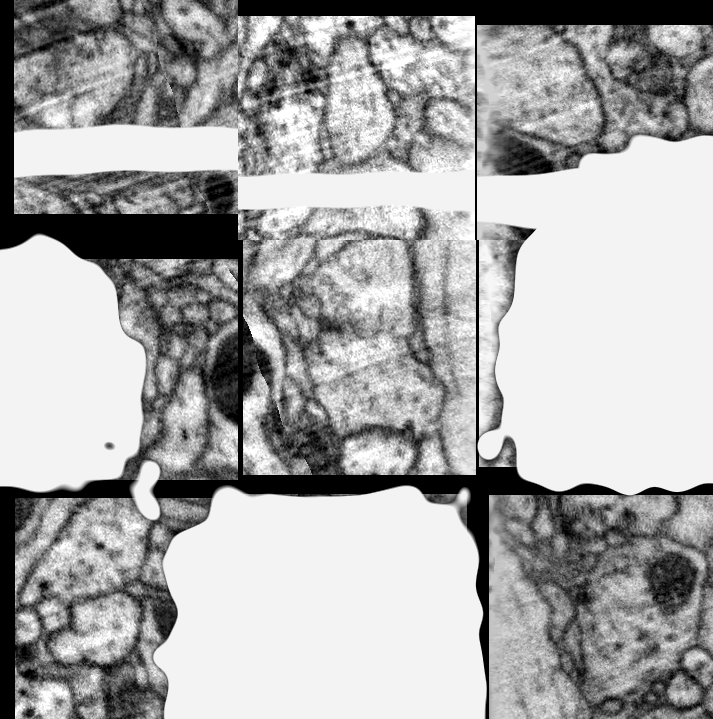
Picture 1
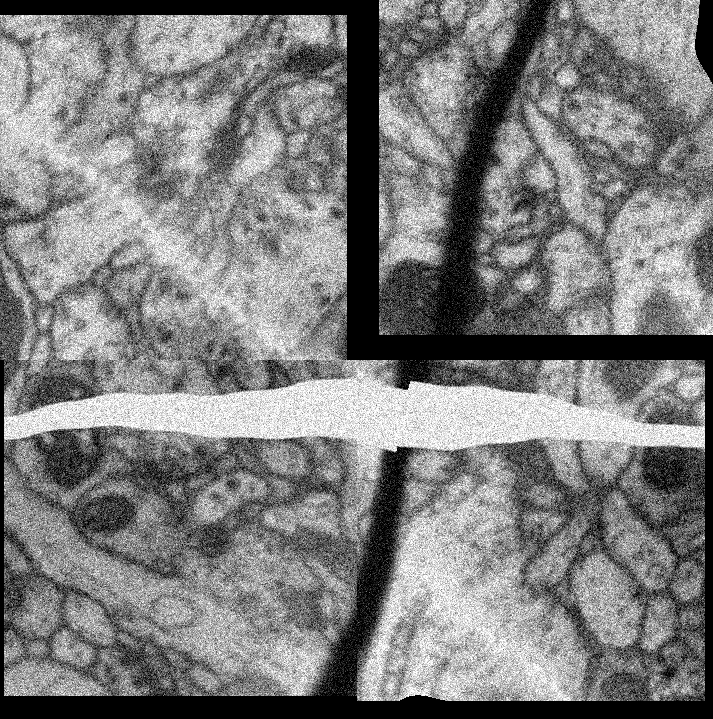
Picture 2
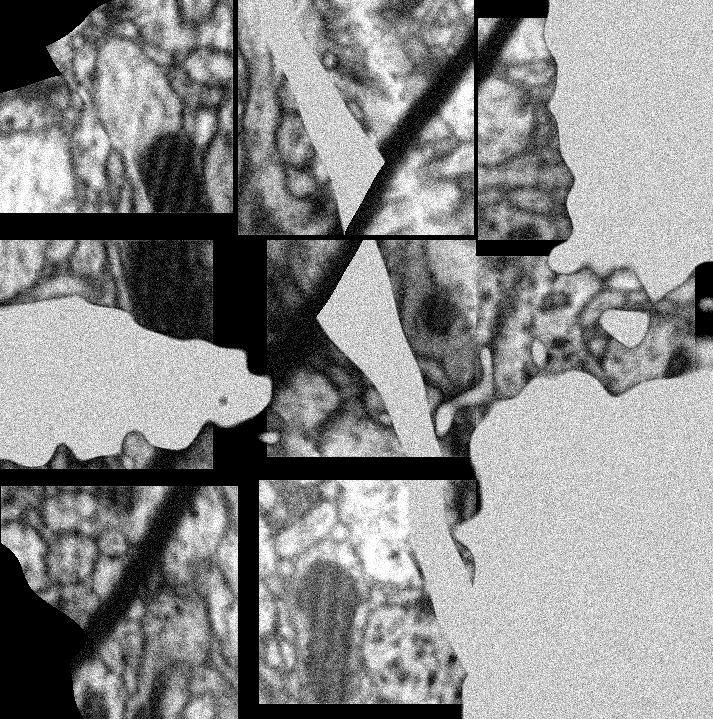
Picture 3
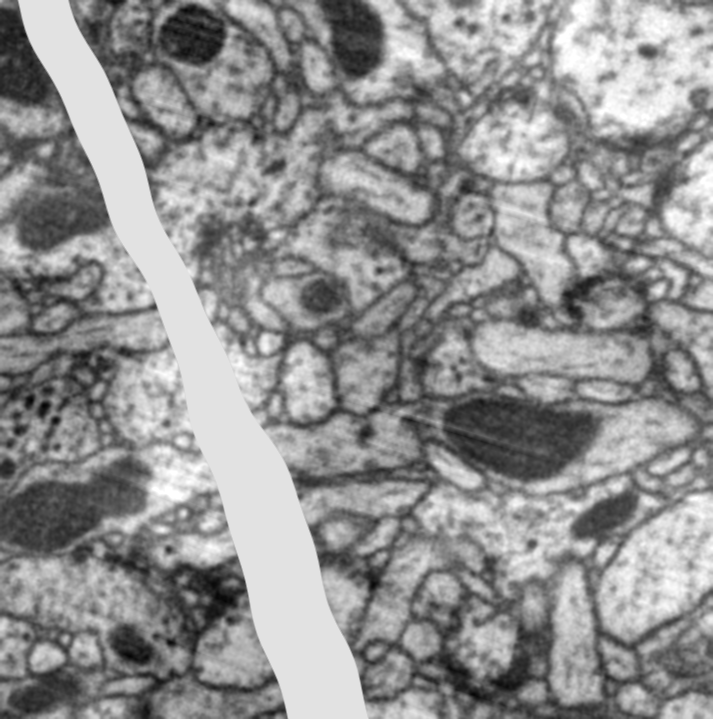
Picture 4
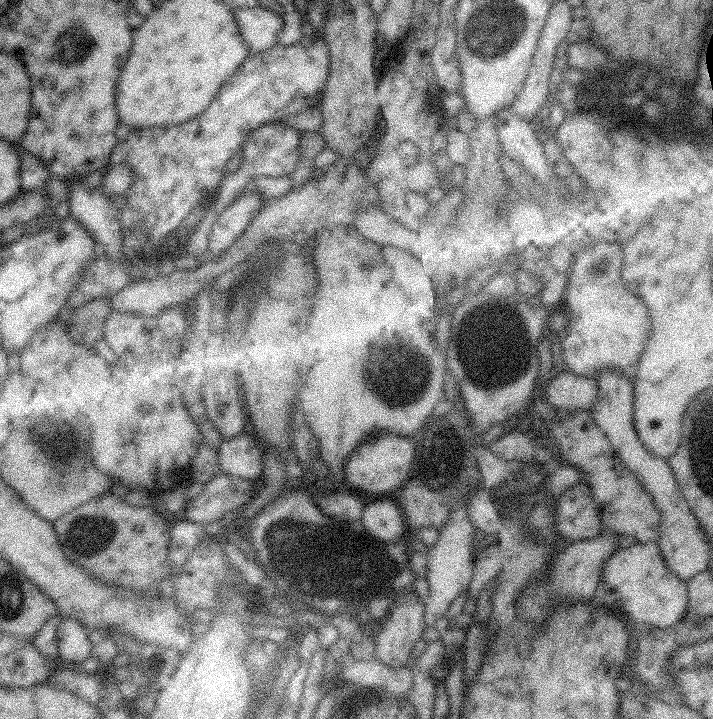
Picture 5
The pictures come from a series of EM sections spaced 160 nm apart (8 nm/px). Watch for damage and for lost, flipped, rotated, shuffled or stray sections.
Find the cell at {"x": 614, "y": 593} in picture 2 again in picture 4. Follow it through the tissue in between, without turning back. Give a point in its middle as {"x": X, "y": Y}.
{"x": 157, "y": 92}

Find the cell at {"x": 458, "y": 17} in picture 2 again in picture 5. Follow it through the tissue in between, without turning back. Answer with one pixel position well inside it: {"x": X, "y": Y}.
{"x": 394, "y": 23}

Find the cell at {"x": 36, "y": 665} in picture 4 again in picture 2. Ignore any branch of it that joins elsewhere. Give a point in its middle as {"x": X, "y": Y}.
{"x": 87, "y": 617}

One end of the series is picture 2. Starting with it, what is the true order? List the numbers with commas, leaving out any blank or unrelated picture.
2, 5, 1, 4, 3

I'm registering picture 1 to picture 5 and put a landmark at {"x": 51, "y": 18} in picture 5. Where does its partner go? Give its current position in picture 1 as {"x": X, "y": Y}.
{"x": 660, "y": 34}

